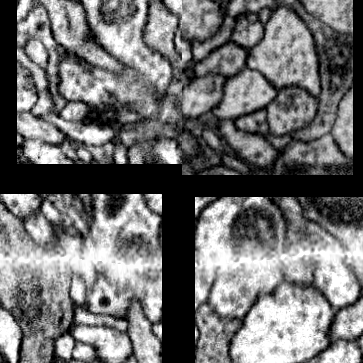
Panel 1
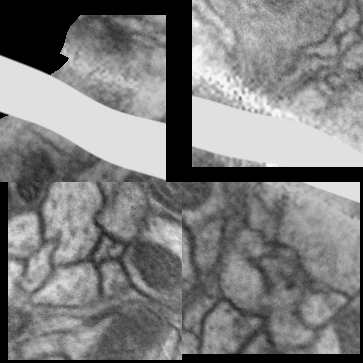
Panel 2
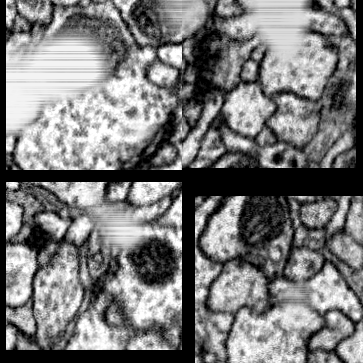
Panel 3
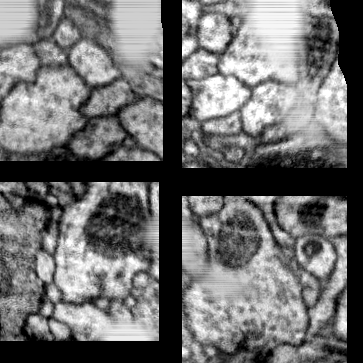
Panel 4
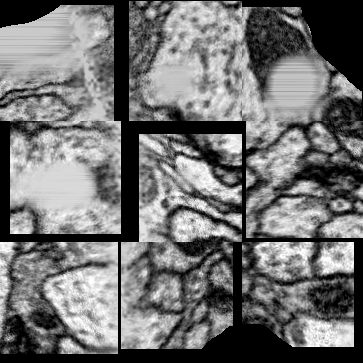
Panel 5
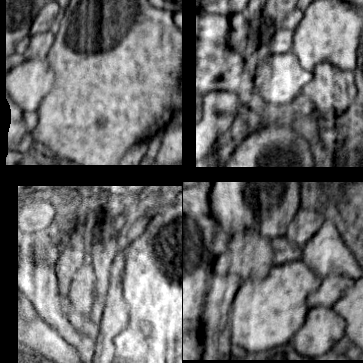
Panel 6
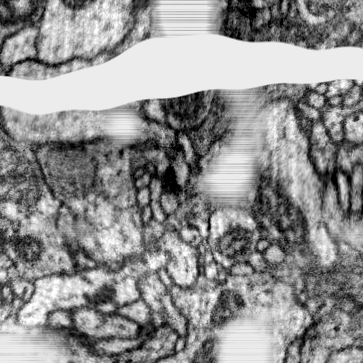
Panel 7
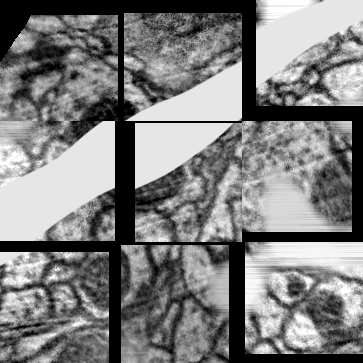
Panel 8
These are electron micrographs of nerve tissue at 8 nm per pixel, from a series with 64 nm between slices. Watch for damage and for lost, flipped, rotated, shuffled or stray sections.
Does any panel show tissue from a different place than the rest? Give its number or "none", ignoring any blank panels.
7

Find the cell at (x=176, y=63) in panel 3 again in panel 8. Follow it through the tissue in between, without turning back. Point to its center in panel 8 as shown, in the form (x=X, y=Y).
(x=285, y=288)

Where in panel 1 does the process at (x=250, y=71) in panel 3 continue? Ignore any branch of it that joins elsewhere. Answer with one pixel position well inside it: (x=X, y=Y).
(x=229, y=60)

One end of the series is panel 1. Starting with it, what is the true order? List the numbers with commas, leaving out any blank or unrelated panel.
1, 4, 8, 2, 6, 5, 3

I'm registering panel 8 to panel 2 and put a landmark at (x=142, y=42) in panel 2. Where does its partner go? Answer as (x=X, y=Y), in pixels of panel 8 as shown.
(x=70, y=41)

